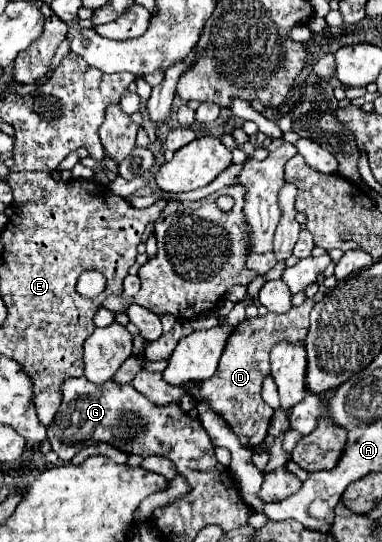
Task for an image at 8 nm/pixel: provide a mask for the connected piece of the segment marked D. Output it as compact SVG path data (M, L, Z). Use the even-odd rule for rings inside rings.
M318 293L312 299L306 299L300 307L292 307L292 311L288 311L286 315L268 313L266 317L254 317L254 319L242 321L238 327L234 327L232 335L228 337L216 375L200 383L202 397L208 399L210 407L214 407L218 415L222 415L228 427L238 435L242 445L248 449L258 447L258 443L266 439L268 425L272 419L272 407L268 403L262 403L262 395L260 395L262 381L266 375L270 375L268 355L278 341L298 343L306 339L308 313L314 307L314 303L318 303L320 299L322 299L322 293Z

